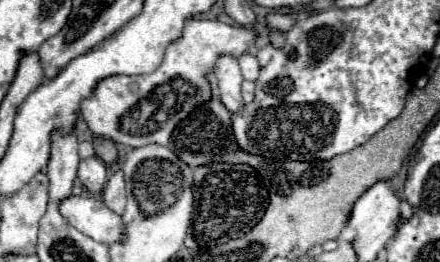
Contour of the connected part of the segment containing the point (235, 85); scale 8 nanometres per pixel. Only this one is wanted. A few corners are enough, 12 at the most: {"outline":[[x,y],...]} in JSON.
{"outline":[[216,59],[220,101],[230,113],[242,105],[238,59]]}

